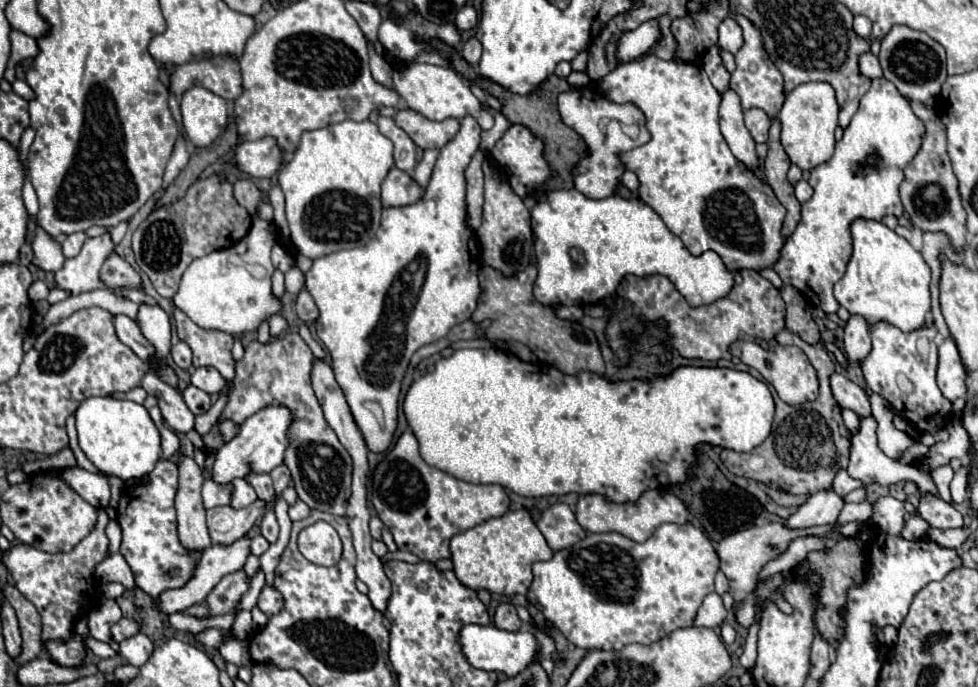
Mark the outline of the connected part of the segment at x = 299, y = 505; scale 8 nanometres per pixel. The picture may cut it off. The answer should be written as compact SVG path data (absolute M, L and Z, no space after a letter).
M297 501L295 505L291 505L289 507L289 517L291 517L291 521L299 521L299 519L303 519L303 517L307 517L309 515L309 507L303 503L303 501Z

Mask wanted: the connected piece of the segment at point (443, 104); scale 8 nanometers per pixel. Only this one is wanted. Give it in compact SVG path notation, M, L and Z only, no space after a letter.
M409 63L401 71L393 73L393 87L401 95L403 103L421 113L423 117L431 121L443 121L449 117L463 119L465 115L473 115L479 126L483 130L489 130L494 125L494 117L491 113L481 109L479 99L471 93L469 85L449 67L437 67L437 65L427 65L427 63Z

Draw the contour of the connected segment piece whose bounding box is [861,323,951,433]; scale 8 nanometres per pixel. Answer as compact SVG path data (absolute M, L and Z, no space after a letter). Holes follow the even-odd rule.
M877 323L871 327L871 339L873 339L873 351L869 353L869 357L863 361L861 369L863 369L863 377L867 383L867 389L873 393L879 393L881 397L885 397L895 411L905 417L907 421L911 421L911 425L915 425L921 433L935 433L941 427L945 427L947 415L951 411L951 403L941 395L937 383L935 383L935 369L937 369L937 347L931 343L931 351L929 351L929 363L923 363L919 353L917 353L917 341L921 337L931 339L929 335L935 335L933 325L929 323L925 329L917 329L917 331L909 331L903 333L897 327L889 325L889 323ZM905 375L913 385L913 393L905 395L899 389L897 377Z

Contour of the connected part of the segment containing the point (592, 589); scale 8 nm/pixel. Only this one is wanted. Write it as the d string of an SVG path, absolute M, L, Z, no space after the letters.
M661 525L645 543L635 543L619 533L587 535L567 549L555 551L551 561L533 565L533 585L527 599L543 611L573 645L583 649L621 651L629 643L655 643L679 627L691 627L703 597L713 591L719 557L703 531L685 525Z

